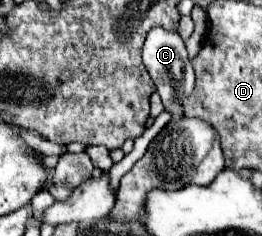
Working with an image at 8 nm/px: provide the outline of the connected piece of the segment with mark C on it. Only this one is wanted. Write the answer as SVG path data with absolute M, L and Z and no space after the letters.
M156 26L146 36L146 42L144 42L144 48L142 48L142 60L144 60L148 74L152 76L154 84L156 84L156 92L160 94L164 108L168 112L172 112L174 118L180 118L186 94L190 94L192 88L194 88L194 70L190 66L190 58L188 58L184 40L180 38L178 32Z

